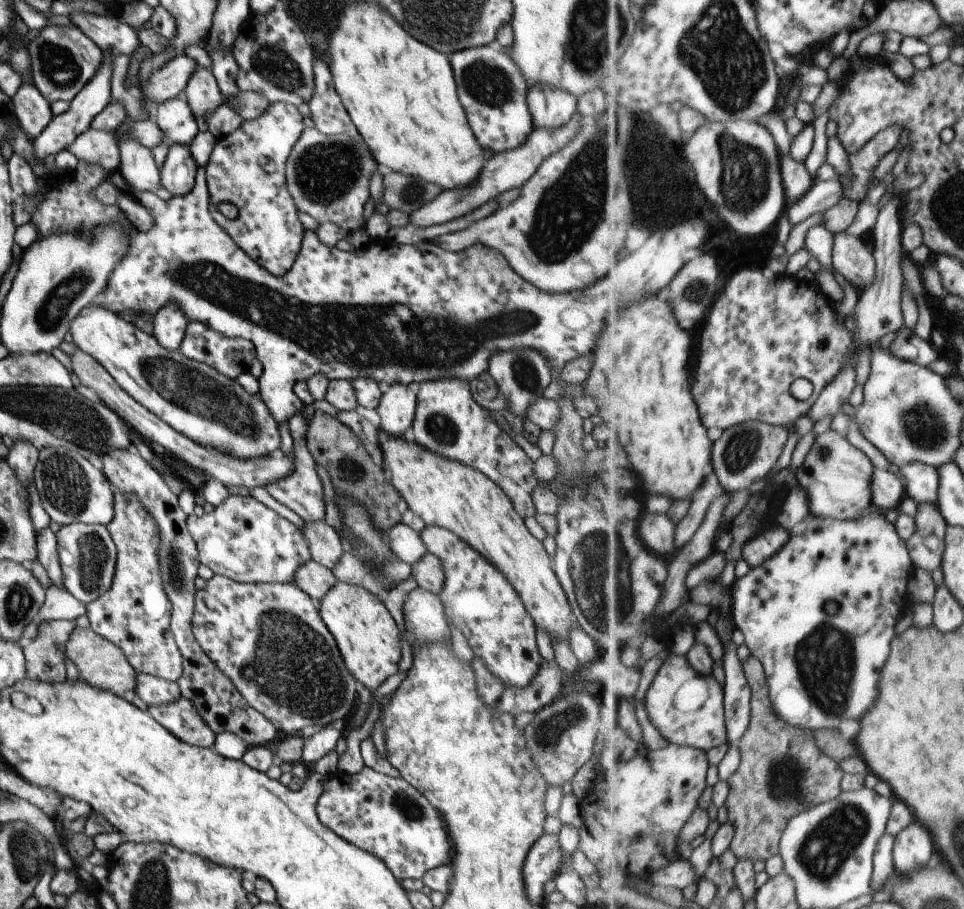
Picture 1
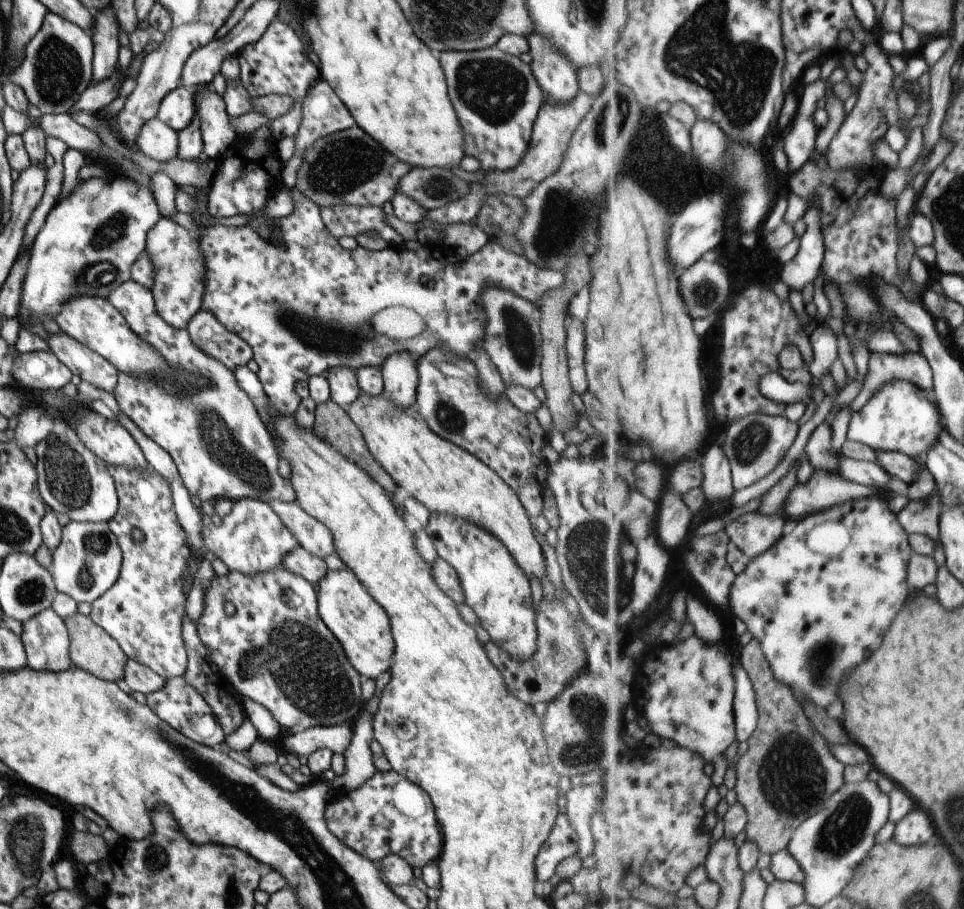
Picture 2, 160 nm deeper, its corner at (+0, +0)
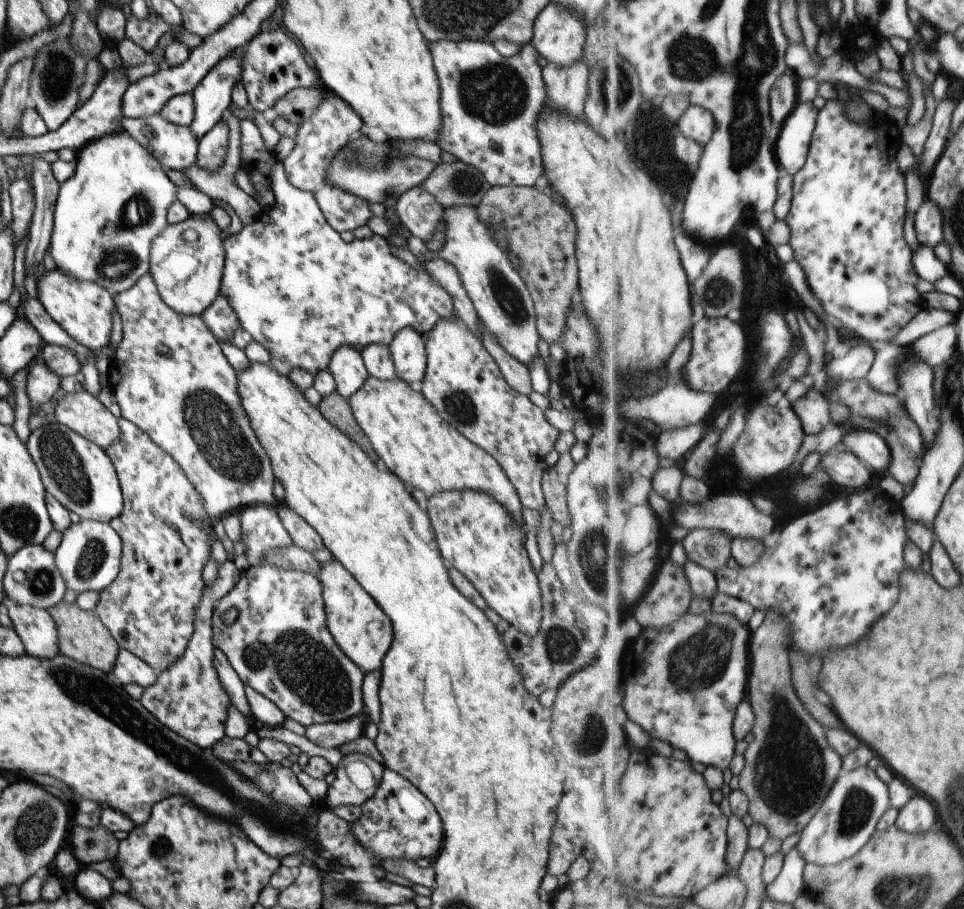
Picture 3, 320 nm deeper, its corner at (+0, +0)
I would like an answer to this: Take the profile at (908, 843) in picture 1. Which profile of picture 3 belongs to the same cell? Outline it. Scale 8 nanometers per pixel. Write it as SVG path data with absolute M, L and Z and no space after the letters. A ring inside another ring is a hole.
M913 796L903 808L900 808L895 825L909 834L919 834L933 829L935 822L935 806L925 796Z

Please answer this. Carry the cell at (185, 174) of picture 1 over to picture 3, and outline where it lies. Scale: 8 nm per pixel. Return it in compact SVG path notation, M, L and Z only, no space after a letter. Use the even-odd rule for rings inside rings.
M227 55L219 59L213 68L192 90L193 120L189 128L198 140L221 118L232 100L233 85L242 77L242 58Z

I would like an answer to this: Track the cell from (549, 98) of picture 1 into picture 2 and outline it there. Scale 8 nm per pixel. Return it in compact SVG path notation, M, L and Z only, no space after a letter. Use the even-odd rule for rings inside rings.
M531 33L526 36L526 41L528 42L528 53L532 58L529 66L540 91L544 94L544 102L569 102L585 79L542 34Z

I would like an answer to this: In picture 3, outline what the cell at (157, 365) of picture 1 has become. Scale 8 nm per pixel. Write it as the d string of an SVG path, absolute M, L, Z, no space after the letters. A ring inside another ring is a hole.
M52 269L35 281L36 297L53 319L77 344L94 350L107 347L111 330L113 302L108 290L93 281L80 281Z

